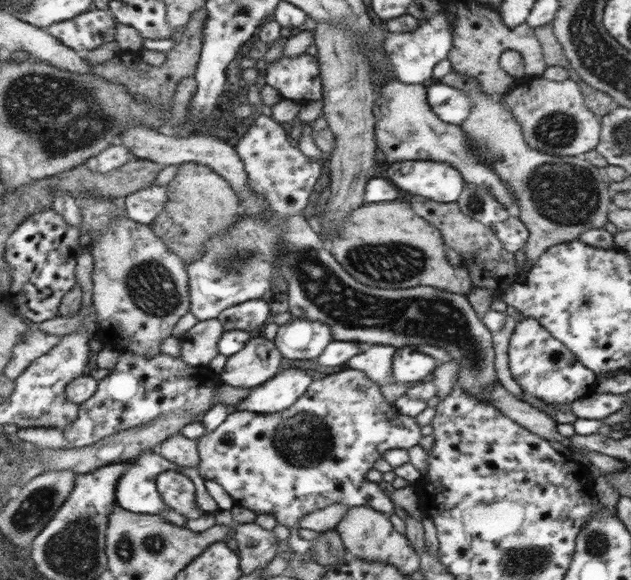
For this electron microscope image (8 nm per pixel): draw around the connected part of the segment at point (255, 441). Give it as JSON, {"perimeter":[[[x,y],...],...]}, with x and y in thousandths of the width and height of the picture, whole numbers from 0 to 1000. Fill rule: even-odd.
{"perimeter":[[[558,636],[547,640],[537,640],[515,652],[502,653],[490,666],[488,676],[471,690],[471,697],[464,697],[464,702],[448,710],[439,710],[439,714],[407,714],[404,710],[369,710],[366,716],[360,716],[361,724],[352,731],[344,743],[326,748],[314,757],[314,767],[317,776],[317,816],[326,828],[338,828],[349,834],[352,841],[369,859],[372,867],[379,872],[391,876],[398,881],[404,881],[410,886],[433,888],[437,902],[453,907],[458,912],[458,924],[452,931],[453,940],[466,952],[482,959],[488,953],[493,941],[491,933],[480,931],[475,926],[475,900],[477,895],[490,888],[499,879],[509,879],[518,876],[528,869],[544,869],[553,874],[578,872],[597,879],[597,884],[607,884],[609,888],[620,890],[623,884],[623,869],[613,859],[613,852],[607,852],[607,847],[597,840],[596,831],[582,831],[578,828],[578,814],[591,807],[591,797],[610,779],[610,776],[621,776],[632,772],[635,776],[648,776],[653,771],[661,769],[667,748],[664,748],[664,734],[658,731],[655,721],[648,717],[635,717],[634,710],[626,710],[620,703],[620,697],[613,697],[597,669],[596,659],[585,655],[583,645]]]}

